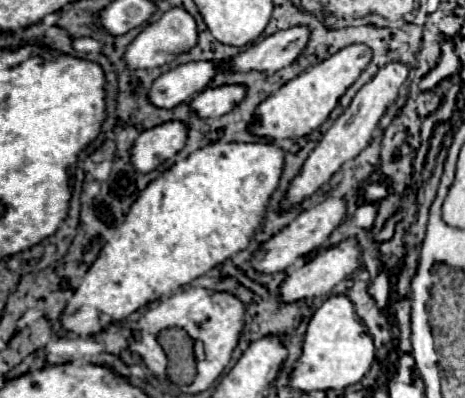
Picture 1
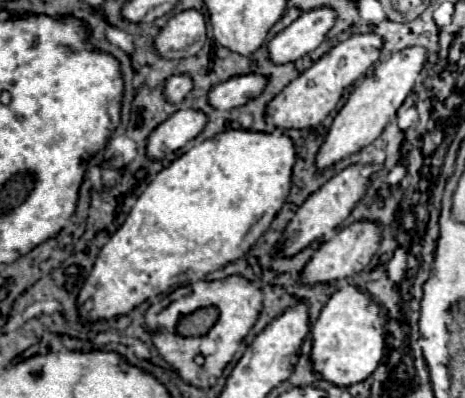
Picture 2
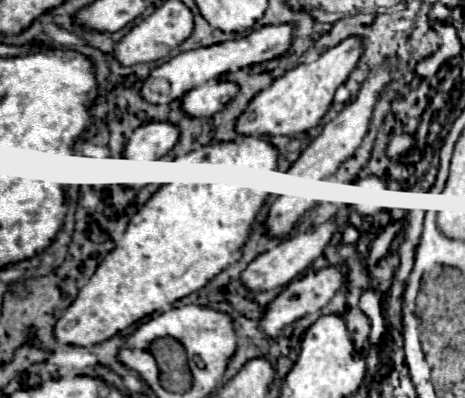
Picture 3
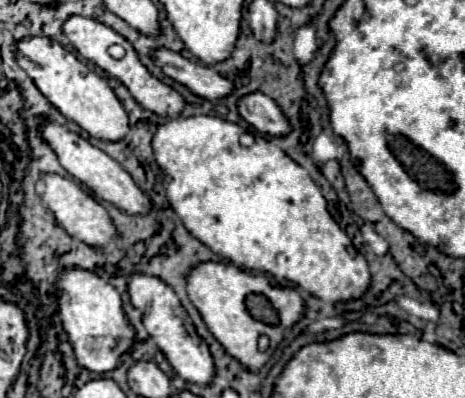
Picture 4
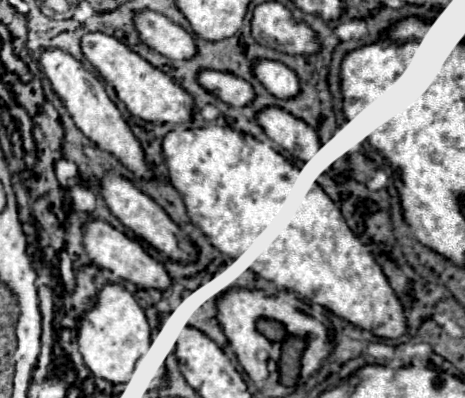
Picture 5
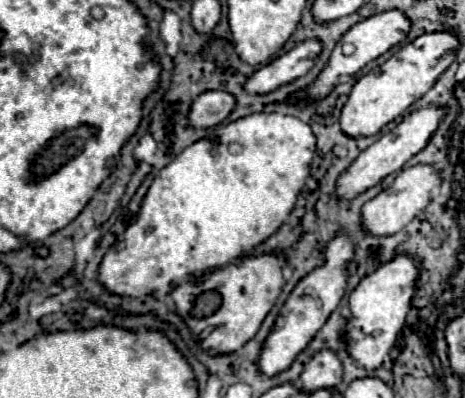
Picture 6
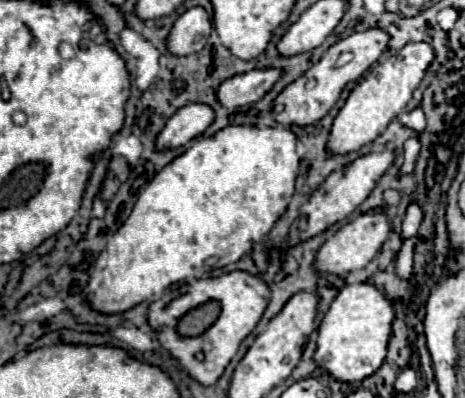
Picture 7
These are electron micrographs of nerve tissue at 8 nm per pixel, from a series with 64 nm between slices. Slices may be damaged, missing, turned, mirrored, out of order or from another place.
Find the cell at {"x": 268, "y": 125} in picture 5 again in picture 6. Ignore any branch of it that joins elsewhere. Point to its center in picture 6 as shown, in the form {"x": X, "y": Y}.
{"x": 212, "y": 108}

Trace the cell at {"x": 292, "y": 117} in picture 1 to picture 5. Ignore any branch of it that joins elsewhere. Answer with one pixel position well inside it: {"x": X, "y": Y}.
{"x": 151, "y": 96}

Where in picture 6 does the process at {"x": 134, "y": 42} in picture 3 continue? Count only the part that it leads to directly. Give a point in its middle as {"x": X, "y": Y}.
{"x": 206, "y": 13}

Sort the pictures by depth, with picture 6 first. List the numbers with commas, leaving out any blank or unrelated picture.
6, 4, 7, 2, 5, 1, 3

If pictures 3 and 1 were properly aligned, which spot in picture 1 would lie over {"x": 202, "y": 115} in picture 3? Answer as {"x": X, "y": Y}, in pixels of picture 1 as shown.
{"x": 201, "y": 122}

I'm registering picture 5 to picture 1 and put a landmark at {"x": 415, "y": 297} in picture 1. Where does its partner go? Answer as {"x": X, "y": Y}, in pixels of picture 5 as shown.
{"x": 39, "y": 289}

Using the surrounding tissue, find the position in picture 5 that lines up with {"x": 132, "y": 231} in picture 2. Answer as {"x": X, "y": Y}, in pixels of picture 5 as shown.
{"x": 340, "y": 238}

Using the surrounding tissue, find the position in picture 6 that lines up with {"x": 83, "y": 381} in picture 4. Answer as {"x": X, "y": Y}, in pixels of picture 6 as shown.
{"x": 381, "y": 381}

